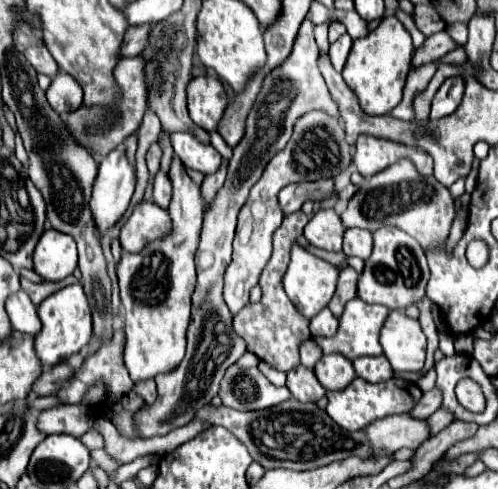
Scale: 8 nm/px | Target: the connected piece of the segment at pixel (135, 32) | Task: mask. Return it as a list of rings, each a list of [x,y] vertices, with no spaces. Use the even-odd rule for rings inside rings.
[[[130,26],[126,30],[126,36],[124,36],[124,42],[120,48],[120,58],[138,56],[148,42],[148,32],[150,32],[150,26]]]

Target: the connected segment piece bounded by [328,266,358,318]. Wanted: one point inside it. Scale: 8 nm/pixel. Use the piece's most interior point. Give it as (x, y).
(346, 290)

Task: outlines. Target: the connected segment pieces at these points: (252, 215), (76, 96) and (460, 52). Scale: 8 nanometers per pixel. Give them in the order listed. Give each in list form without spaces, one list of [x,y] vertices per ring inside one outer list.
[[[312,110],[310,114],[304,114],[304,118],[296,122],[288,146],[268,162],[262,178],[250,190],[250,198],[240,210],[234,238],[234,254],[224,276],[224,300],[232,312],[240,312],[248,304],[250,290],[258,284],[258,278],[272,254],[272,232],[284,220],[284,214],[276,198],[278,192],[294,182],[334,178],[336,174],[348,168],[350,160],[352,160],[350,148],[344,142],[344,126],[336,118],[328,116],[326,112]]]
[[[58,72],[46,90],[46,98],[58,114],[68,114],[82,104],[82,88],[72,76]]]
[[[459,46],[458,48],[449,52],[447,55],[441,58],[441,62],[451,65],[463,64],[466,61],[467,61],[467,56],[463,46]]]

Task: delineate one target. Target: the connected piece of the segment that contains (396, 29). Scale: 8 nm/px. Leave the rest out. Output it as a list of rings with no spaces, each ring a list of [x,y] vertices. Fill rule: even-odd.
[[[390,16],[390,18],[382,18],[378,28],[372,30],[368,36],[354,40],[353,43],[348,34],[340,36],[330,46],[330,60],[332,60],[332,66],[338,72],[342,72],[346,84],[356,92],[360,106],[366,114],[388,114],[402,100],[402,88],[406,82],[406,74],[410,70],[412,52],[414,52],[414,44],[408,30],[402,26],[402,22],[396,16]],[[382,50],[402,50],[402,52],[396,56],[390,56],[388,60]]]

